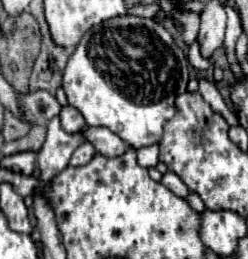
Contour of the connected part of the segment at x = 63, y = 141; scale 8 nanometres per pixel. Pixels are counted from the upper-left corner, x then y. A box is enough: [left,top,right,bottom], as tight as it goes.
[38,116,84,188]

